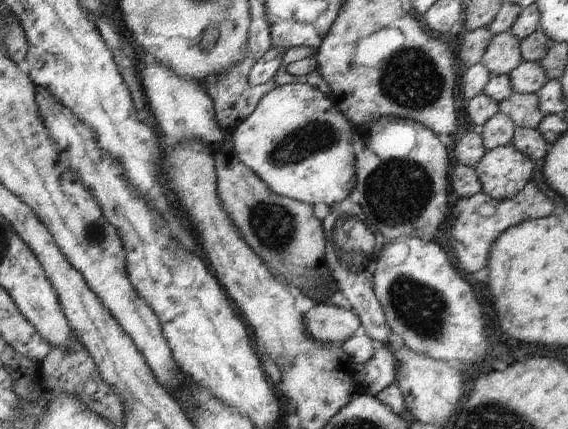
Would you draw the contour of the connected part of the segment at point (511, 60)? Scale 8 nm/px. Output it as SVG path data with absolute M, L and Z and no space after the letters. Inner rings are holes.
M509 30L491 39L480 63L494 76L508 75L522 62L520 40Z

